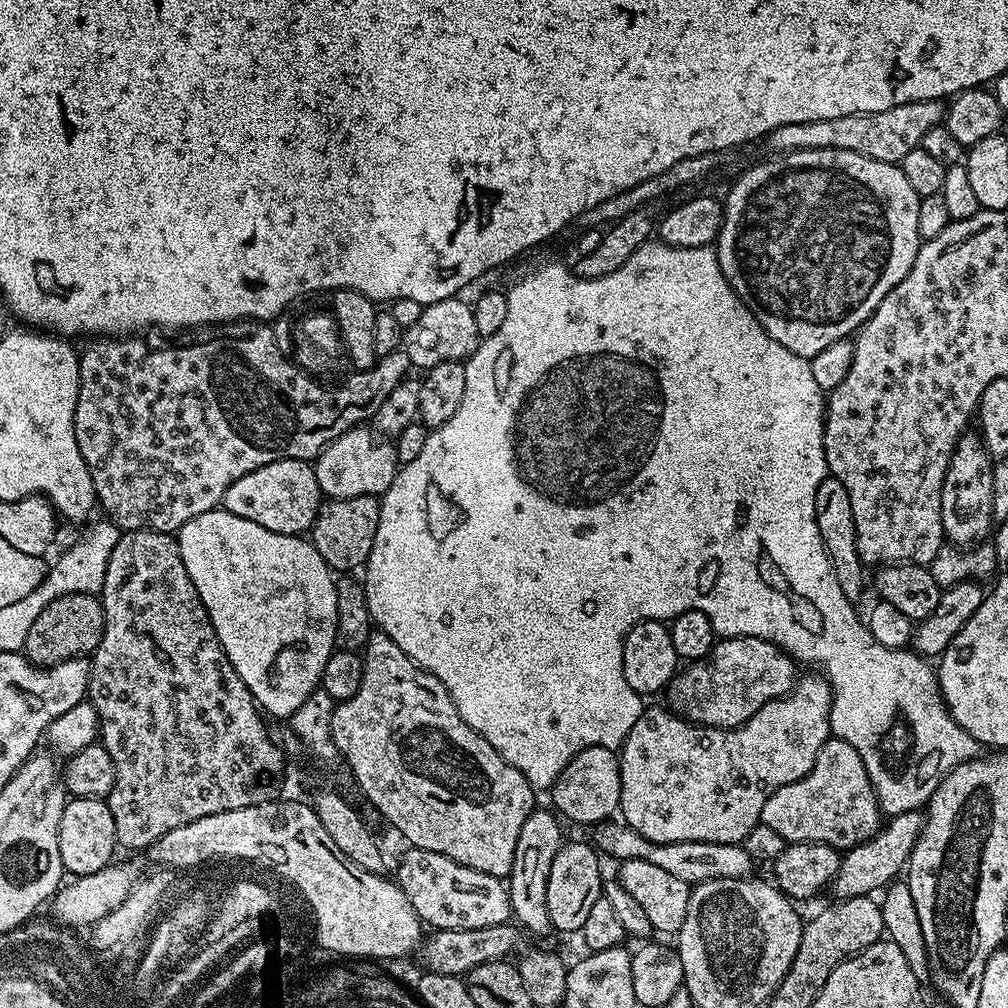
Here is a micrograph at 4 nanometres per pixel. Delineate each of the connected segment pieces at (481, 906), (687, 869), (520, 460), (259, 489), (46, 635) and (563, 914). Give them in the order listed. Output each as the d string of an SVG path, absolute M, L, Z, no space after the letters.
M409 847L408 853L400 860L396 868L395 883L406 894L410 906L420 915L425 925L432 930L478 930L482 926L498 926L509 923L512 916L512 903L508 897L505 881L498 876L482 874L478 870L470 870L470 866L462 866L442 854L434 854L434 850L422 850Z
M605 822L599 825L598 832L600 832L598 848L605 857L613 856L616 862L626 860L654 862L654 866L666 870L666 874L674 874L674 878L678 878L683 884L689 886L710 882L714 878L748 878L753 875L754 861L740 844L719 844L718 842L655 844L642 838L633 828L629 828L623 822Z
M649 242L644 244L634 254L630 254L630 259L624 265L618 266L614 274L606 274L606 278L594 278L593 280L583 280L582 277L574 274L573 269L559 268L556 264L540 264L537 268L532 268L513 288L507 289L508 305L506 306L506 318L502 322L502 327L495 334L483 337L479 346L474 350L474 354L463 361L466 370L466 391L462 394L462 403L458 406L458 411L450 422L446 422L440 428L433 428L428 433L426 444L419 451L418 458L414 462L403 465L397 471L394 482L379 497L380 517L378 518L378 534L374 534L374 546L368 555L368 562L362 569L362 583L368 609L372 615L372 623L379 631L384 632L410 657L419 668L424 668L450 694L458 714L510 766L514 766L526 778L526 782L532 784L533 789L551 789L552 783L566 770L570 758L590 746L606 746L616 750L624 743L626 734L634 727L634 722L646 711L645 701L639 692L636 692L626 682L624 677L624 667L622 666L622 654L624 653L624 639L630 629L643 620L662 620L671 622L675 616L690 610L698 610L710 618L710 626L715 630L717 637L727 638L729 636L753 636L768 640L772 644L784 649L793 660L801 665L813 664L813 669L819 670L828 685L832 688L832 705L830 706L830 726L831 735L838 740L850 742L854 750L862 758L866 766L866 774L870 774L870 782L874 786L876 800L880 803L881 813L885 817L891 818L896 815L906 814L908 811L917 811L921 806L927 805L928 800L938 790L938 786L944 779L956 769L959 764L964 764L968 760L975 760L981 755L982 745L975 740L948 712L948 707L944 705L944 695L940 692L940 681L935 675L932 676L912 676L912 668L908 664L896 664L898 657L897 650L882 646L881 642L876 642L871 636L867 623L863 619L856 617L857 605L842 594L842 586L838 586L838 578L832 569L830 558L822 546L822 534L818 534L818 522L814 518L814 494L828 475L828 453L824 446L824 426L826 423L826 396L820 390L817 380L813 377L813 371L809 361L805 357L794 354L782 346L782 342L774 342L770 334L766 334L764 327L758 323L755 314L748 309L738 298L738 294L732 289L732 284L726 282L726 278L720 269L720 263L716 257L715 247L707 248L675 248L669 244L659 242Z
M275 460L234 482L224 495L223 509L230 514L238 514L238 518L246 518L250 522L258 522L258 526L266 526L266 530L274 530L274 534L287 536L304 536L316 521L316 515L322 503L322 493L318 486L315 467L306 460Z
M70 593L55 598L46 610L34 621L30 634L26 637L22 655L39 668L52 668L67 660L79 660L95 652L98 642L102 642L104 629L104 606L99 595L90 593Z
M572 840L569 844L568 841L561 843L558 854L554 854L550 878L546 878L546 910L550 912L550 922L557 933L579 933L582 922L586 922L590 909L602 894L602 856L593 845L592 848L580 840Z

